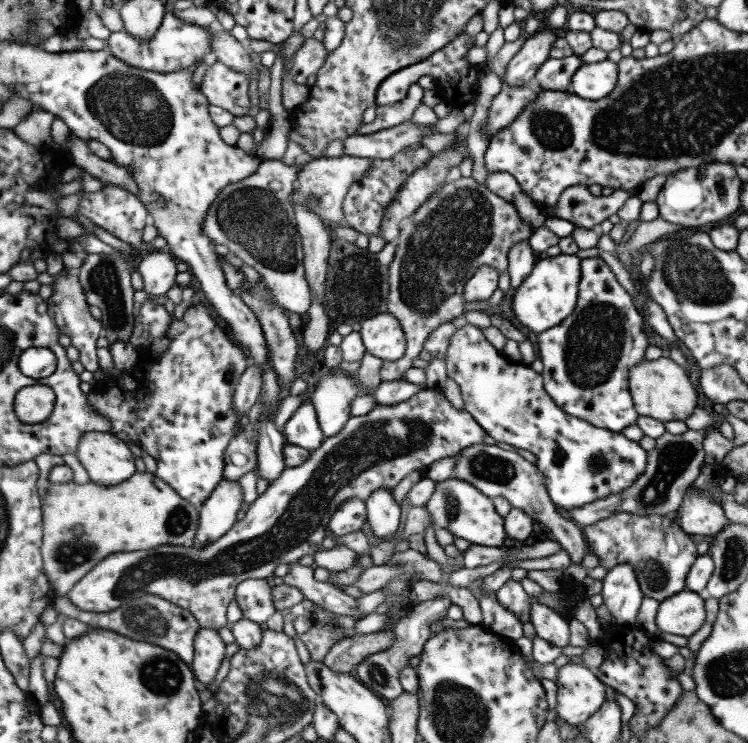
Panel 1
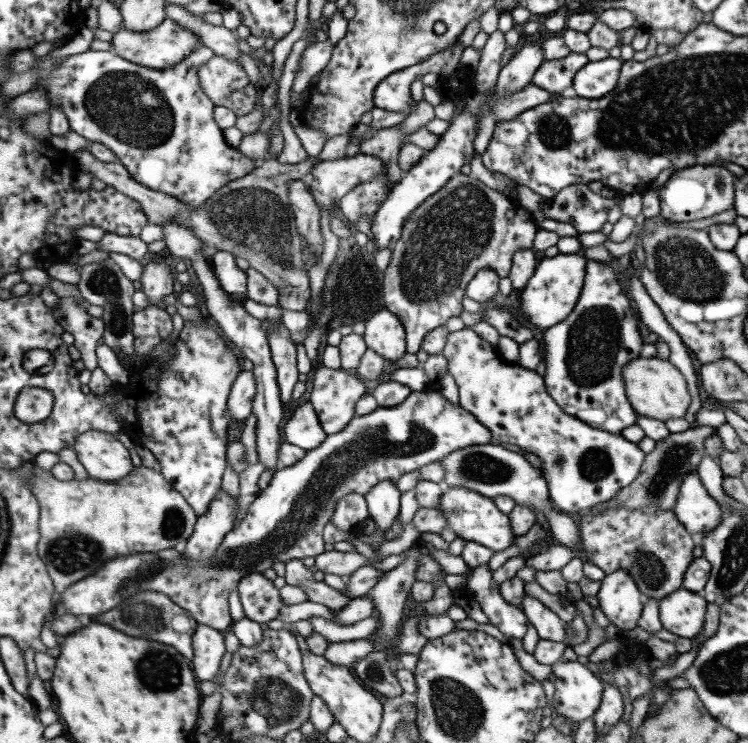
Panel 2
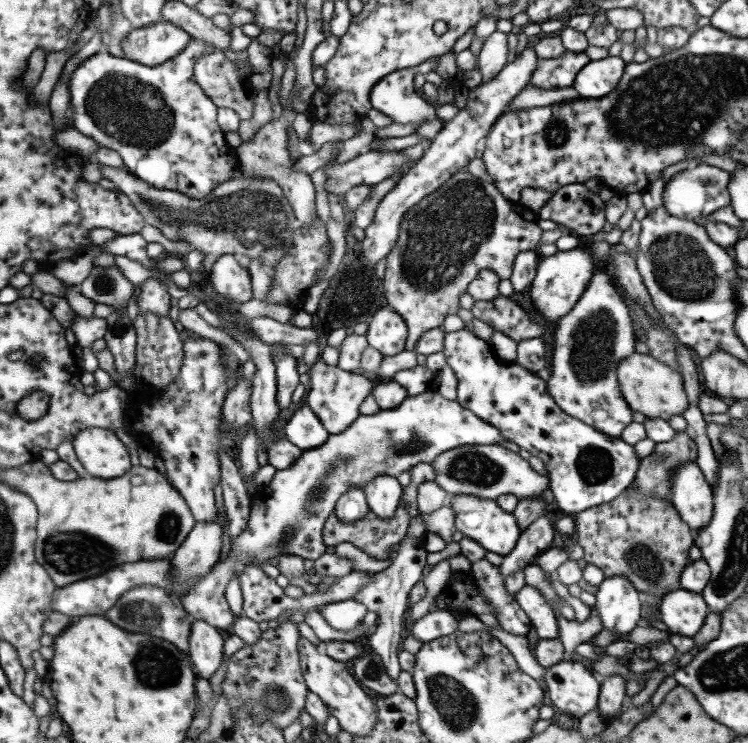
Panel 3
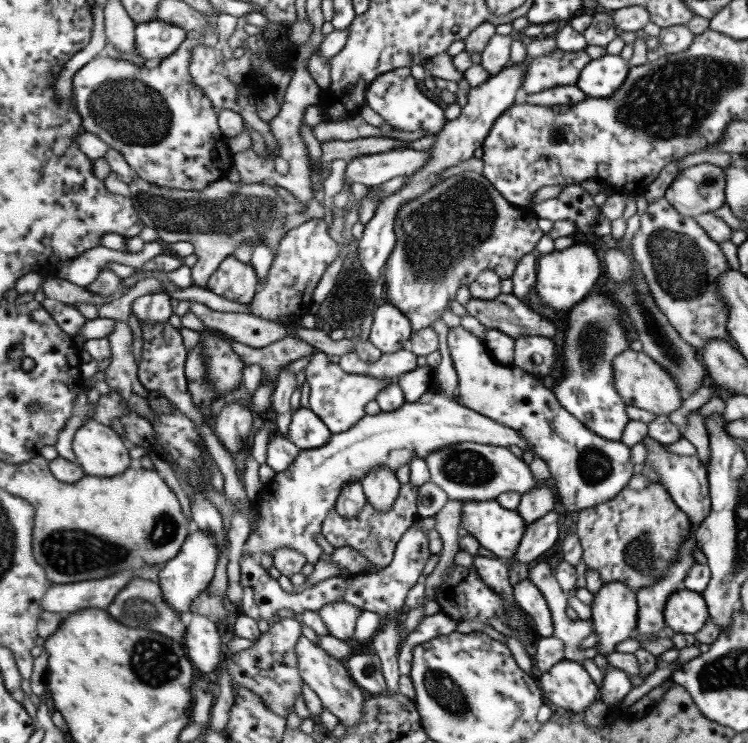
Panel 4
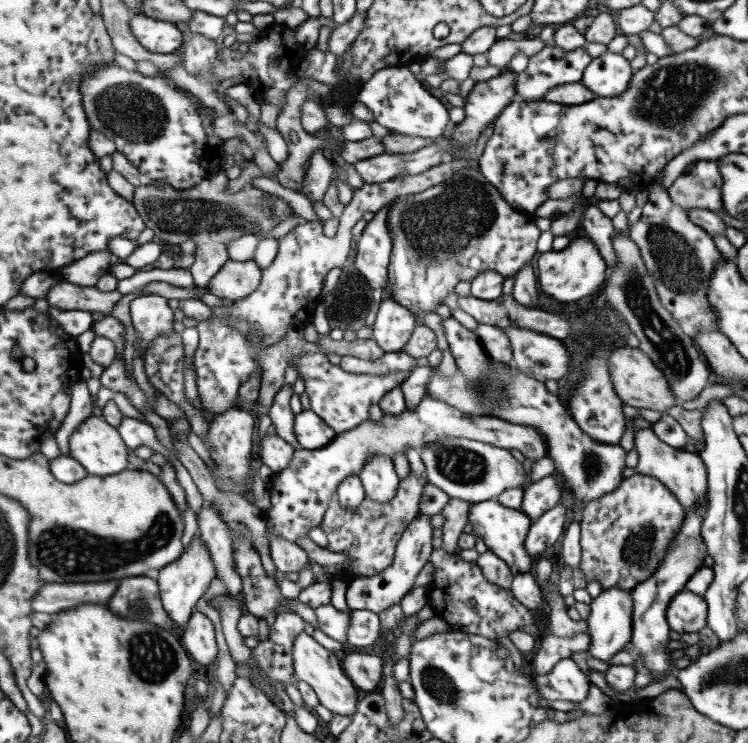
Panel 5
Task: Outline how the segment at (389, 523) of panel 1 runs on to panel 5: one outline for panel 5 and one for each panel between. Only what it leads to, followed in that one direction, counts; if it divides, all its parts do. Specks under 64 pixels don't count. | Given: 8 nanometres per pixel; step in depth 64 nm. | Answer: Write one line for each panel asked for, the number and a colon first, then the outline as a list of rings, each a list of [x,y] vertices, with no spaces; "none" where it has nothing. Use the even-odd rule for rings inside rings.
2: [[[383,480],[365,494],[367,514],[375,528],[383,534],[399,518],[399,490],[393,480]]]
3: [[[387,474],[377,476],[371,484],[367,484],[363,488],[367,508],[379,520],[389,520],[395,514],[397,504],[401,500],[401,492],[403,492],[403,488],[401,488],[399,480],[393,476],[387,476]]]
4: [[[377,466],[375,470],[371,470],[361,480],[361,486],[363,486],[363,494],[367,498],[367,504],[379,514],[385,514],[391,510],[391,506],[395,504],[395,498],[399,496],[399,490],[401,490],[401,482],[393,474],[393,470],[385,468],[385,466]]]
5: [[[373,454],[359,474],[365,498],[375,504],[389,504],[395,498],[401,478],[395,474],[393,460],[383,454]]]

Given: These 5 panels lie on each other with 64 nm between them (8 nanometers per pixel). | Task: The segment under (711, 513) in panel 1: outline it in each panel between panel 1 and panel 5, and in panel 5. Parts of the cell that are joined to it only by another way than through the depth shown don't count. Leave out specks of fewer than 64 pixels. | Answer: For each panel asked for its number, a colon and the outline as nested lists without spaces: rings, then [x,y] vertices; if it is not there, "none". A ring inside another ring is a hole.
2: [[[695,470],[685,474],[679,486],[673,516],[693,538],[709,534],[719,524],[719,504],[707,494],[707,488],[703,488]]]
3: [[[695,460],[675,468],[671,478],[671,506],[693,534],[711,522],[713,490]]]
4: [[[645,436],[641,442],[647,444],[647,460],[643,462],[643,466],[649,466],[651,470],[655,470],[659,474],[661,486],[669,492],[671,502],[685,514],[687,522],[697,528],[709,512],[707,468],[703,466],[703,462],[697,456],[679,456],[679,454],[675,456],[673,452],[665,450],[665,446],[659,444],[657,440],[653,440],[651,436]]]
5: [[[651,428],[647,430],[637,430],[635,432],[635,450],[639,454],[639,462],[635,470],[643,476],[653,476],[657,478],[677,500],[677,504],[683,510],[693,510],[701,504],[701,498],[707,498],[707,470],[699,454],[683,452],[677,450],[665,442],[661,442]]]

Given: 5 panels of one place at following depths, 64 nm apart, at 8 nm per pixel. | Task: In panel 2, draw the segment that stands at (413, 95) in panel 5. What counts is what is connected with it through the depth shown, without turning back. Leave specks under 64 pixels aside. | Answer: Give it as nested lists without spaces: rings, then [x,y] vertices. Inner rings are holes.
[[[455,42],[451,48],[445,48],[445,52],[437,52],[435,56],[429,56],[427,60],[423,60],[423,62],[411,66],[411,68],[405,68],[405,70],[395,72],[393,76],[387,76],[387,80],[383,80],[383,84],[379,84],[379,86],[375,88],[375,96],[373,96],[375,108],[409,116],[409,114],[415,110],[415,106],[417,106],[417,104],[411,100],[411,84],[413,84],[415,80],[421,80],[425,74],[435,74],[435,76],[439,76],[435,90],[439,92],[441,102],[447,102],[447,104],[453,104],[453,106],[455,106],[455,102],[467,102],[467,98],[471,98],[477,90],[475,90],[475,86],[471,84],[471,74],[469,74],[469,70],[459,64],[459,58],[461,58],[461,52],[463,52],[463,50],[465,50],[465,48],[461,48],[459,42]]]

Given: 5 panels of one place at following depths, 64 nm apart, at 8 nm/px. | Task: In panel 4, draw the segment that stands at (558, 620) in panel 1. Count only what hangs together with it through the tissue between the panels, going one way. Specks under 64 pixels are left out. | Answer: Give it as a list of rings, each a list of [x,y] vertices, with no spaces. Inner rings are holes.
[[[527,578],[513,586],[515,604],[527,614],[531,622],[531,630],[539,634],[539,638],[551,638],[553,636],[553,620],[551,610],[545,602],[545,596],[531,584]]]

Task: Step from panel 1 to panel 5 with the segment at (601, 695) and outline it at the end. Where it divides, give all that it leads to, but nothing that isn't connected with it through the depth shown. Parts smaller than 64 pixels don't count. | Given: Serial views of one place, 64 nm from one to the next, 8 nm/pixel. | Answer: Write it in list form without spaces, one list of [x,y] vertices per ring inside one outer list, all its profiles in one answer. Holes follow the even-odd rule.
[[[563,658],[547,674],[533,676],[533,684],[539,696],[547,702],[583,702],[587,698],[591,682],[577,668],[577,662]]]

